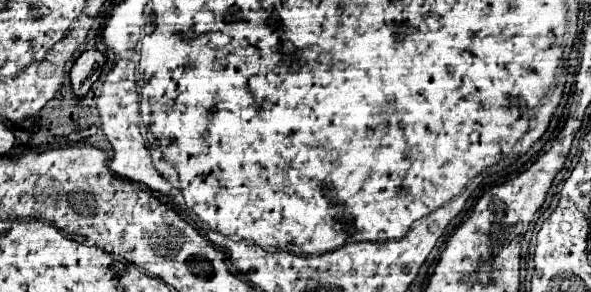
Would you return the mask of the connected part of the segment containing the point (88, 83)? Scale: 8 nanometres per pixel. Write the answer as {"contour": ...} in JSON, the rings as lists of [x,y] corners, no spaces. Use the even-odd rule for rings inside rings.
{"contour":[[[97,48],[81,52],[81,56],[75,60],[71,68],[71,84],[77,96],[85,96],[89,92],[93,82],[99,78],[105,62],[107,62],[107,56]]]}

